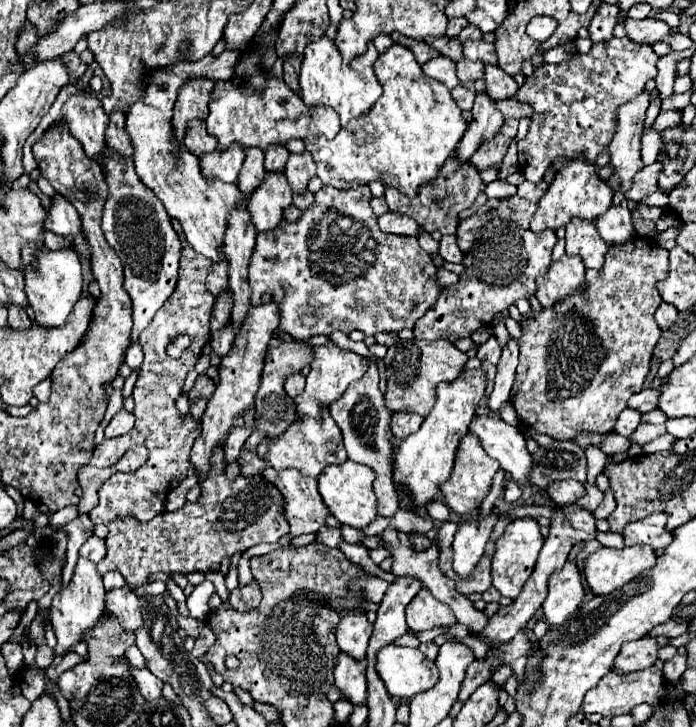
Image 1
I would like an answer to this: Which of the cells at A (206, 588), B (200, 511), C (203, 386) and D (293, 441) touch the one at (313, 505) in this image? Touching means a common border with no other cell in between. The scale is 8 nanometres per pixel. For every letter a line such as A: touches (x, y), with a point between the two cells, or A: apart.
A: apart
B: touches (283, 499)
C: apart
D: touches (293, 468)

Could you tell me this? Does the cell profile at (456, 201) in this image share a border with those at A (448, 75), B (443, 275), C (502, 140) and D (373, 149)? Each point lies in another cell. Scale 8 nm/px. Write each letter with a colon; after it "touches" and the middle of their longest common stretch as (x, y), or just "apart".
A: apart
B: apart
C: touches (474, 166)
D: touches (421, 184)

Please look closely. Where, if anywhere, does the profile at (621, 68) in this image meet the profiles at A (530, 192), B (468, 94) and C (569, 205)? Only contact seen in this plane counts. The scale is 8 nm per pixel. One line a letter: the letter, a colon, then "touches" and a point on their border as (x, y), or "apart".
A: touches (531, 181)
B: apart
C: touches (583, 157)

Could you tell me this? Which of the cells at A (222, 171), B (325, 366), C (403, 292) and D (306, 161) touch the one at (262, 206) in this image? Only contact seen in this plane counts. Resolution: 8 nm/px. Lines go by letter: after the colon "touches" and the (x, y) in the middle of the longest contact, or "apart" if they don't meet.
A: apart
B: apart
C: touches (272, 227)
D: touches (287, 182)

